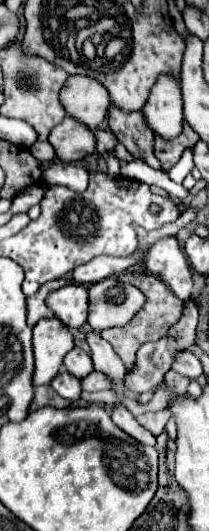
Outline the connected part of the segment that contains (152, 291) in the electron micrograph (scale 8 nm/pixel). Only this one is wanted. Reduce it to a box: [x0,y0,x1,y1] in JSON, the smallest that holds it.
[100,271,184,371]

